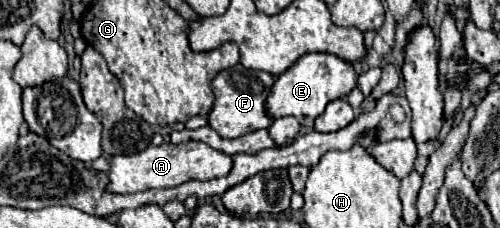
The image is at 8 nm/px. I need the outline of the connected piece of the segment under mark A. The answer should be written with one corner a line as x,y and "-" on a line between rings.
163,142
161,146
149,144
143,152
109,158
109,184
105,190
111,194
135,194
151,188
173,188
187,180
211,180
227,176
231,164
231,156
213,150
205,142
185,142
177,146
171,142

